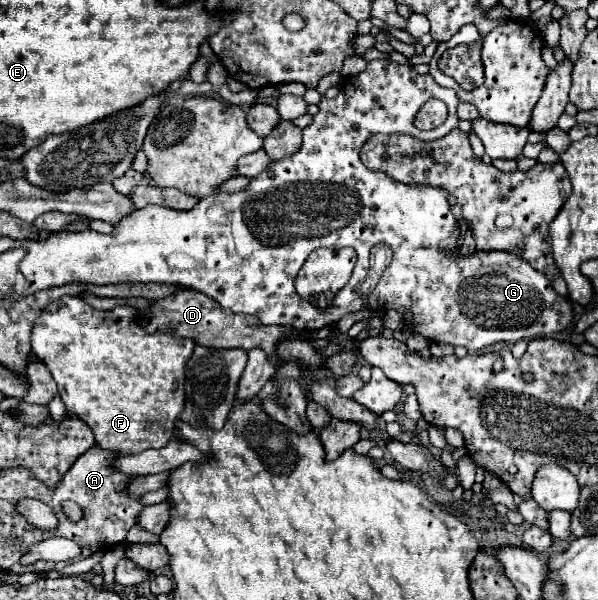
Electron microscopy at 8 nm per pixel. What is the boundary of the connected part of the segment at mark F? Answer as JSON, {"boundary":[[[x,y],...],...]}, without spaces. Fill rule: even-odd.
{"boundary":[[[62,296],[44,310],[32,334],[32,352],[40,360],[44,360],[44,364],[48,364],[58,384],[58,392],[66,404],[66,410],[86,420],[96,436],[96,444],[116,454],[140,454],[142,450],[162,448],[170,442],[170,438],[174,436],[176,418],[184,410],[186,362],[196,346],[196,340],[192,338],[144,334],[144,328],[136,324],[136,316],[136,310],[130,306],[118,306],[110,312],[100,312],[88,306],[78,296]],[[98,314],[106,316],[112,324],[118,324],[118,328],[100,328]]]}

